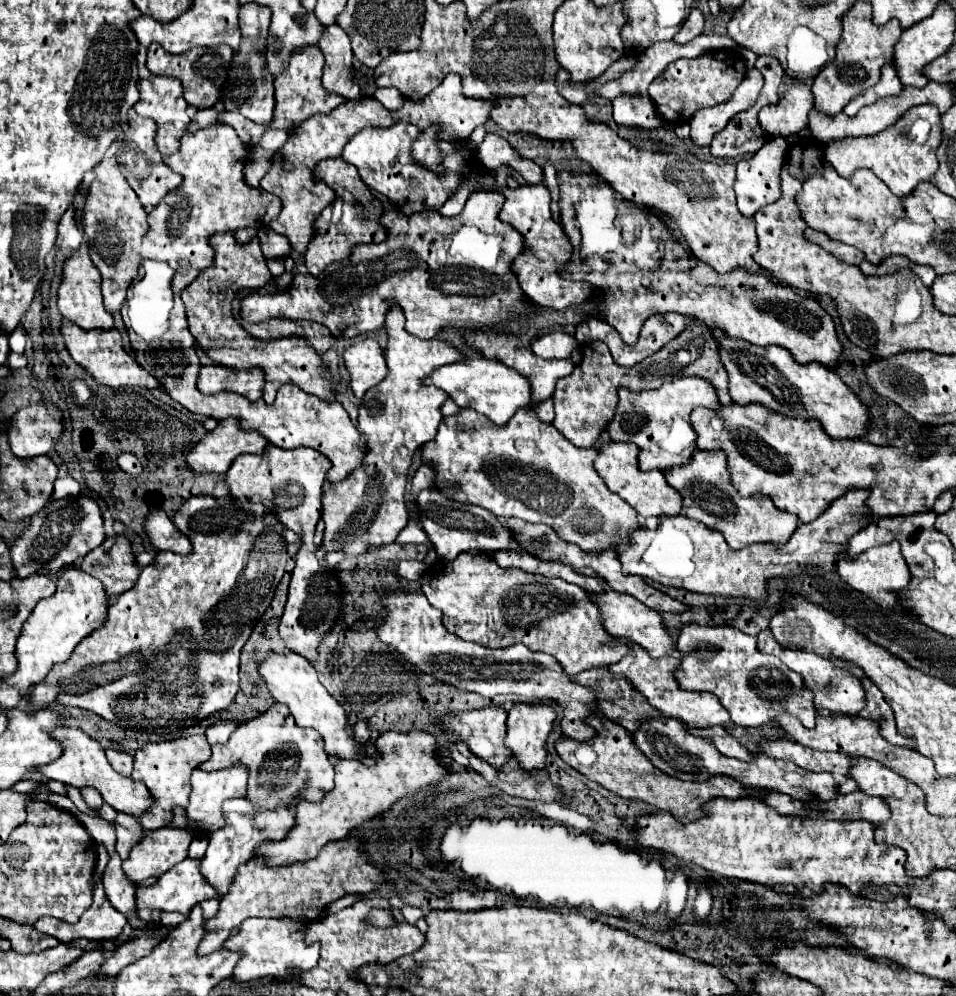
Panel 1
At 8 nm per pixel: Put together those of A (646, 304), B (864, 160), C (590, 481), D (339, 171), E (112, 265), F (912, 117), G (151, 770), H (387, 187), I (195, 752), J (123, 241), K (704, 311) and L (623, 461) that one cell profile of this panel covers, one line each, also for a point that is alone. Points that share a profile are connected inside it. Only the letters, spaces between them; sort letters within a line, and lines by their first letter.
A K
B F
C
D
E J
G I
H
L

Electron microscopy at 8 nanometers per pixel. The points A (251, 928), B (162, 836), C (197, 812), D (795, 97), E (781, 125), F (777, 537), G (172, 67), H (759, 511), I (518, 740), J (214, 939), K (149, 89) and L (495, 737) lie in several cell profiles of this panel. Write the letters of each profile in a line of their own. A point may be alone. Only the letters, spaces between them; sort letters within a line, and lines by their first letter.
A
B
C
D E
F H
G
I
J
K
L

